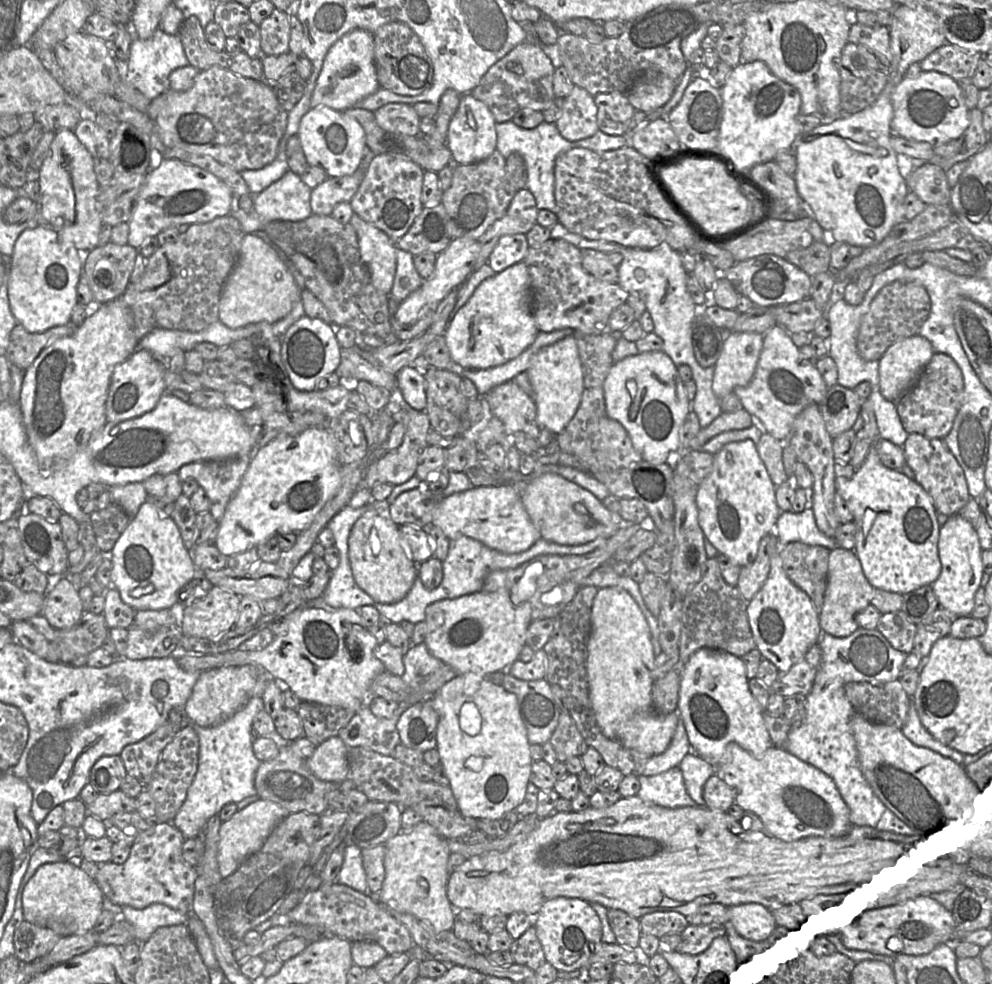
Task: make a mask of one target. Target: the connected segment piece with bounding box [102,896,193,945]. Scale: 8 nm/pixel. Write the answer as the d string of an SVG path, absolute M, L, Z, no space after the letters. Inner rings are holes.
M104 896L104 910L111 911L119 919L127 921L134 929L135 942L143 944L159 928L186 924L190 915L176 911L167 905L155 903L143 909L118 906Z

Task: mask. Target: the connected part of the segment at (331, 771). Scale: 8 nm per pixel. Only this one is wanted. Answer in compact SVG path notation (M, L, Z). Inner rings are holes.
M338 736L317 745L311 757L305 760L308 770L318 779L342 783L349 777L349 748Z

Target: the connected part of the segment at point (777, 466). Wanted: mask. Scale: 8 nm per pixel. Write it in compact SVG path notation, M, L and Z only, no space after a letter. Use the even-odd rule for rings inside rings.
M767 432L762 434L759 442L757 443L758 454L776 487L785 483L794 484L794 474L793 477L790 478L786 475L784 470L782 461L784 445L788 444L784 444Z

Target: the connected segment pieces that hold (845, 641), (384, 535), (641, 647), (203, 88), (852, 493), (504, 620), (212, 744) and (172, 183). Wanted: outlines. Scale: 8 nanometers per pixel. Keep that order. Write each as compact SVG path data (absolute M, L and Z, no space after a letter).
M862 627L848 637L822 633L818 644L822 658L812 689L805 699L805 719L798 728L790 730L783 748L834 781L849 808L852 826L876 829L888 808L875 795L862 773L850 725L856 712L846 697L844 686L848 682L887 683L899 680L907 654L894 649L877 629Z
M374 509L366 511L353 524L348 537L348 552L355 582L376 602L394 604L401 601L418 577L418 565L406 552L399 526Z
M619 587L600 588L592 606L588 642L587 676L590 701L596 721L606 737L648 757L659 755L668 748L681 718L677 711L659 715L652 710L652 670L655 658L648 622L634 598Z
M220 66L199 71L188 90L169 88L162 92L151 100L147 114L154 122L164 146L211 156L237 172L261 169L275 159L288 116L267 81L244 78Z
M862 400L860 414L863 428L872 438L873 445L863 464L850 479L835 477L835 488L854 515L854 551L865 577L875 589L904 595L921 586L931 585L941 573L938 512L929 494L915 479L882 464L875 447L881 438L869 400Z
M499 589L495 592L480 591L455 599L439 600L428 605L425 622L427 632L424 643L434 657L451 666L458 675L473 672L485 676L501 671L519 659L520 652L526 644L528 627L532 622L531 606L529 601L514 605L507 589Z
M258 668L258 679L248 702L232 717L213 727L193 725L199 740L198 769L188 789L186 799L172 824L185 839L197 838L204 832L207 821L219 815L221 809L230 803L237 804L248 796L257 794L254 780L260 761L253 752L252 723L256 714L264 709L262 699L266 686L275 681L282 692L289 686L280 679L275 679L264 668Z
M162 158L158 167L147 172L131 217L128 244L138 249L148 236L181 224L210 222L229 215L234 196L230 188L212 173L178 159Z

